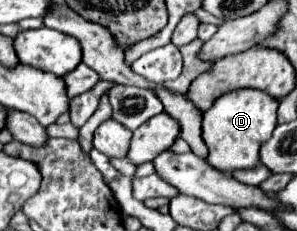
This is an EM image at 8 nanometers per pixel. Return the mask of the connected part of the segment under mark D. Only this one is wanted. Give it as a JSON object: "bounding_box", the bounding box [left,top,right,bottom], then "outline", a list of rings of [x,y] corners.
{"bounding_box":[202,88,278,172],"outline":[[[256,88],[232,90],[222,94],[202,114],[202,138],[208,146],[208,164],[220,172],[232,172],[236,168],[252,168],[260,164],[258,150],[264,140],[272,136],[276,128],[278,100]]]}

